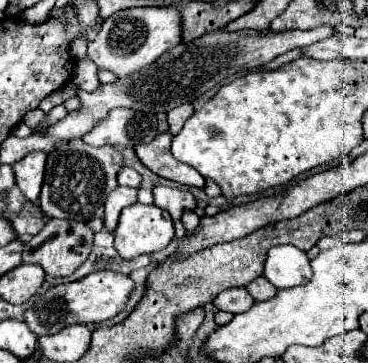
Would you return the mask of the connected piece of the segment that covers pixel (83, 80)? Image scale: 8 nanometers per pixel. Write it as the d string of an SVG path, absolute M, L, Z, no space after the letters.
M86 57L82 61L76 63L76 69L74 69L74 77L72 77L72 83L76 83L82 91L94 91L100 81L96 77L96 65Z

